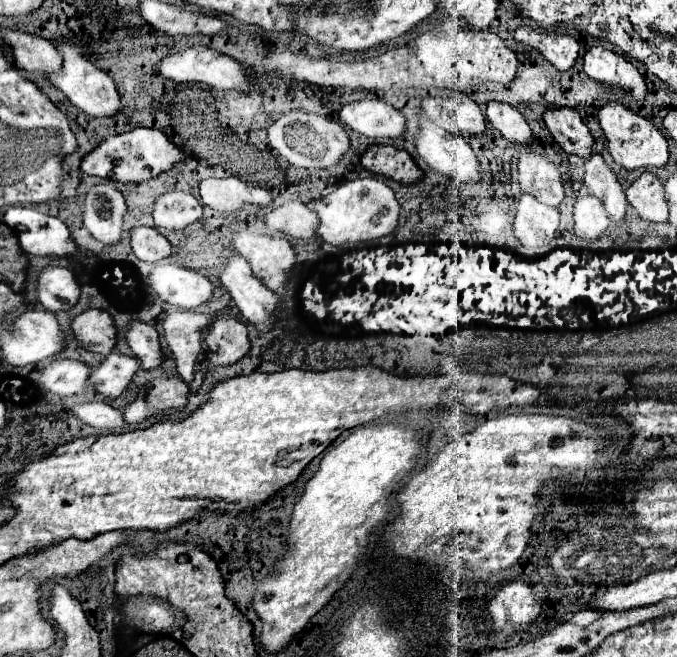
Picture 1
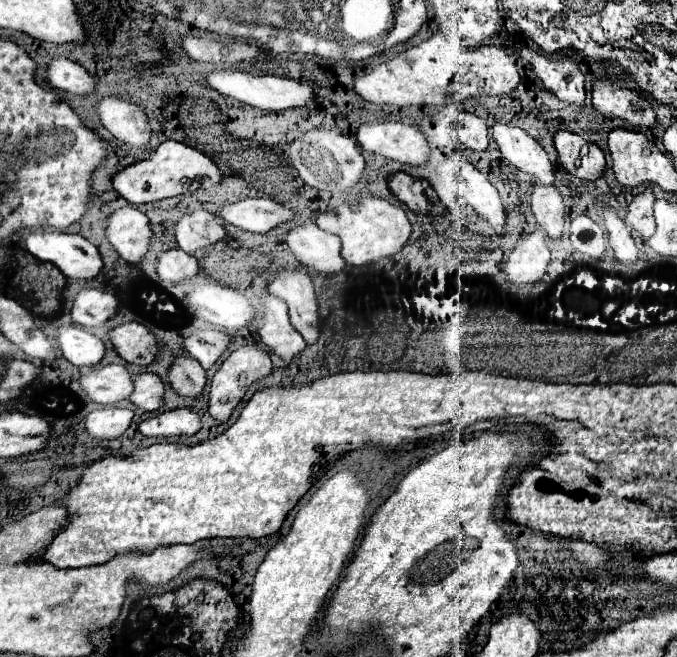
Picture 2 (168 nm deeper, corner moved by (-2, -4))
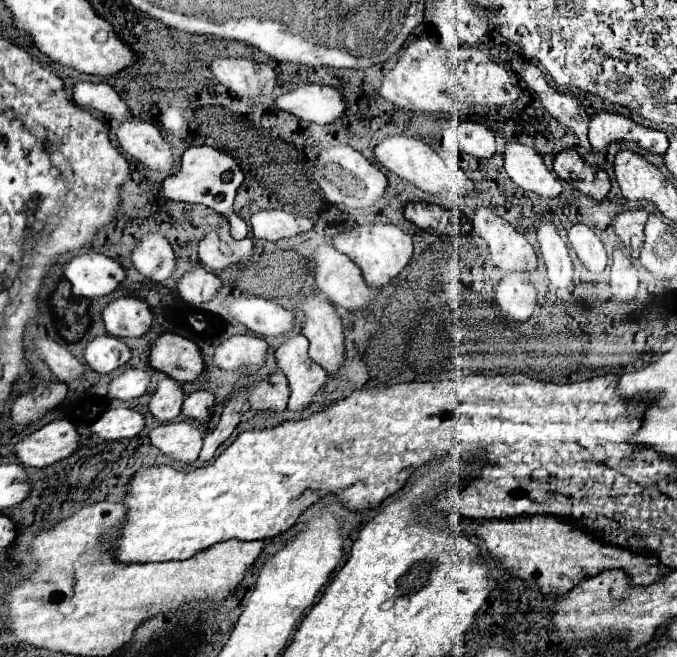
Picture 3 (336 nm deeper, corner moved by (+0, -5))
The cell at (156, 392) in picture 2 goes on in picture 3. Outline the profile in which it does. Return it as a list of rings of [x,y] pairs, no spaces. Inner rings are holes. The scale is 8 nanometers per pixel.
[[[166,378],[166,380],[158,382],[156,390],[152,392],[148,410],[156,420],[170,422],[180,414],[182,402],[184,402],[184,394],[182,394],[180,384],[172,378]]]

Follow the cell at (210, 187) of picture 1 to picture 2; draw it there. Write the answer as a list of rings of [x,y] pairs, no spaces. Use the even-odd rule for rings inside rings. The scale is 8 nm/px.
[[[262,197],[262,199],[244,199],[238,203],[228,203],[220,209],[220,217],[236,227],[254,233],[268,233],[282,223],[294,221],[296,215],[288,207]]]

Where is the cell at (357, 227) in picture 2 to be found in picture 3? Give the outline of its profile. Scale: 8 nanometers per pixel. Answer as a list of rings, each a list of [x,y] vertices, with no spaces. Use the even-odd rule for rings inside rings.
[[[366,222],[352,226],[350,230],[342,230],[334,234],[332,244],[336,246],[338,252],[346,254],[360,270],[364,280],[372,288],[382,288],[386,282],[390,282],[398,272],[408,264],[412,256],[412,238],[408,232],[404,232],[396,224],[386,224],[386,222]]]

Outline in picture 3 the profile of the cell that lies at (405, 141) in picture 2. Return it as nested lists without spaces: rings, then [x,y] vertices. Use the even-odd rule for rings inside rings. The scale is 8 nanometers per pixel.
[[[400,134],[400,136],[386,136],[386,138],[382,138],[382,140],[374,146],[372,152],[374,152],[376,162],[380,162],[382,166],[386,166],[390,172],[398,174],[400,178],[404,178],[404,180],[416,184],[416,186],[418,186],[420,190],[424,190],[424,192],[438,194],[438,192],[442,192],[442,190],[452,190],[452,188],[456,188],[458,194],[470,194],[470,192],[474,192],[472,182],[466,178],[466,174],[464,174],[462,170],[458,172],[458,180],[452,182],[450,172],[448,172],[448,168],[444,166],[444,162],[440,160],[440,156],[438,156],[426,142],[422,142],[420,138],[402,136],[402,134]]]

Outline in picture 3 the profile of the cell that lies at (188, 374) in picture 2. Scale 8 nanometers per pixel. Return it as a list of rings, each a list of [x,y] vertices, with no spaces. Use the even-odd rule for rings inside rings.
[[[198,388],[190,396],[186,396],[186,400],[182,404],[182,414],[188,418],[194,418],[198,422],[208,422],[212,406],[214,406],[214,394],[210,390]]]

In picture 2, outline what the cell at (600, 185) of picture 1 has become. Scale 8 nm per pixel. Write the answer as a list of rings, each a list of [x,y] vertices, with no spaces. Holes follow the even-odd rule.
[[[608,207],[604,211],[604,225],[608,229],[608,241],[614,251],[614,259],[624,265],[634,265],[638,261],[638,249],[632,239],[630,227]]]

